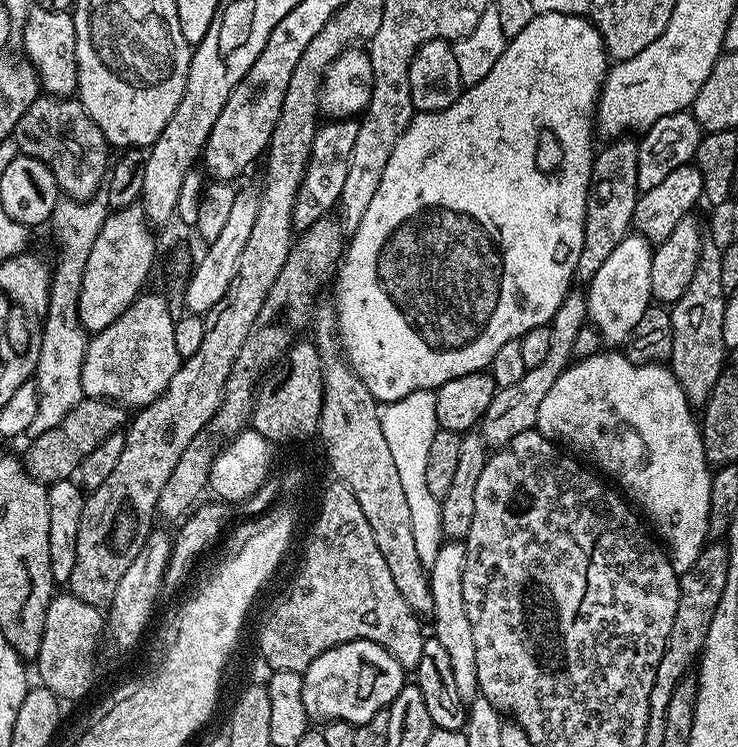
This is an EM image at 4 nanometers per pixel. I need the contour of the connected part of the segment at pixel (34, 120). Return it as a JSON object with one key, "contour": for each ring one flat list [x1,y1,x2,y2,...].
{"contour":[[42,94,18,120,18,126,12,136,19,146,17,149,23,155,38,158,51,170,61,193,67,199,86,201,99,193,97,190,99,186,101,189,110,166,110,156,108,160,110,148,101,128,89,116,79,99]]}

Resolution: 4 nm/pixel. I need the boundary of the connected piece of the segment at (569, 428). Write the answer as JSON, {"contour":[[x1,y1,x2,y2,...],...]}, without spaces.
{"contour":[[597,351,577,359,564,369,538,406,535,431,553,444,563,446,569,453,579,454,585,461,593,460,597,464,595,467,643,513,646,520,648,515,647,523,654,532,656,527,655,535,661,541,668,540,666,551,676,573,686,573,700,561,704,545,710,540,708,519,713,469,703,449,701,421,697,413,696,416,692,413,694,405,668,366,663,363,645,364,642,368,644,376,627,376,624,371,629,370,630,363,625,353,604,351,608,352]]}

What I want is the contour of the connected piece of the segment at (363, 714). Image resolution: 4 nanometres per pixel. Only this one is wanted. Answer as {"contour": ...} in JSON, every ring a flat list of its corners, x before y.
{"contour":[[362,639,318,654,302,675,302,702,306,705,309,721,341,720,357,726,370,723,376,714,387,709,406,683,405,668,382,646]]}

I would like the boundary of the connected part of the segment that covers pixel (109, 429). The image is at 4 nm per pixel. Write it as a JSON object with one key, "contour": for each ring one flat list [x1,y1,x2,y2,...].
{"contour":[[82,399,66,414,60,425,31,441,28,453,22,456,29,476,45,486,75,477,86,454,90,454,90,450,97,448,107,436,115,436,125,427,124,412,121,405,111,400]]}

